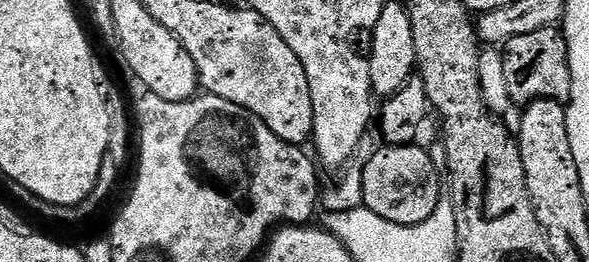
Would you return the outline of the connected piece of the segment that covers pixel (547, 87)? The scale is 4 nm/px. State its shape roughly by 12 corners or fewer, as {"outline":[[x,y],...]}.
{"outline":[[556,27],[503,44],[513,104],[570,97]]}

